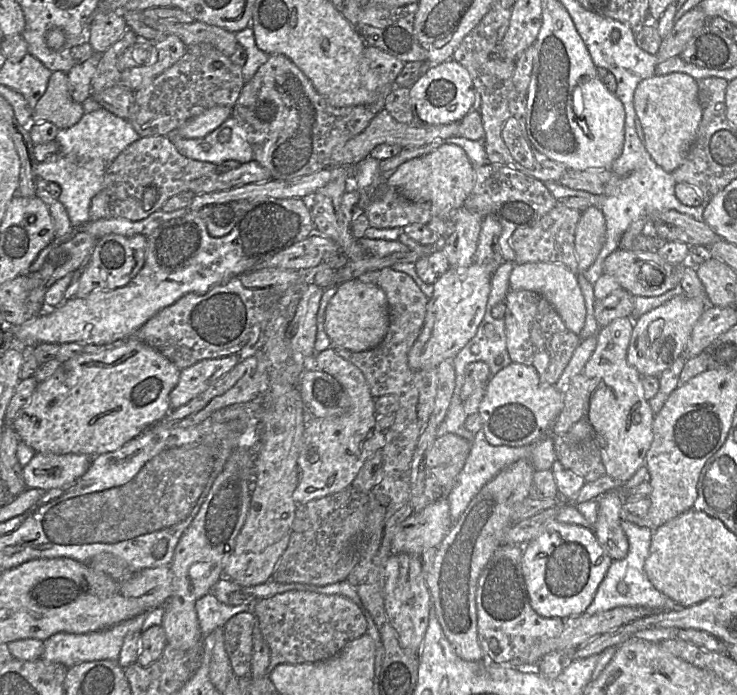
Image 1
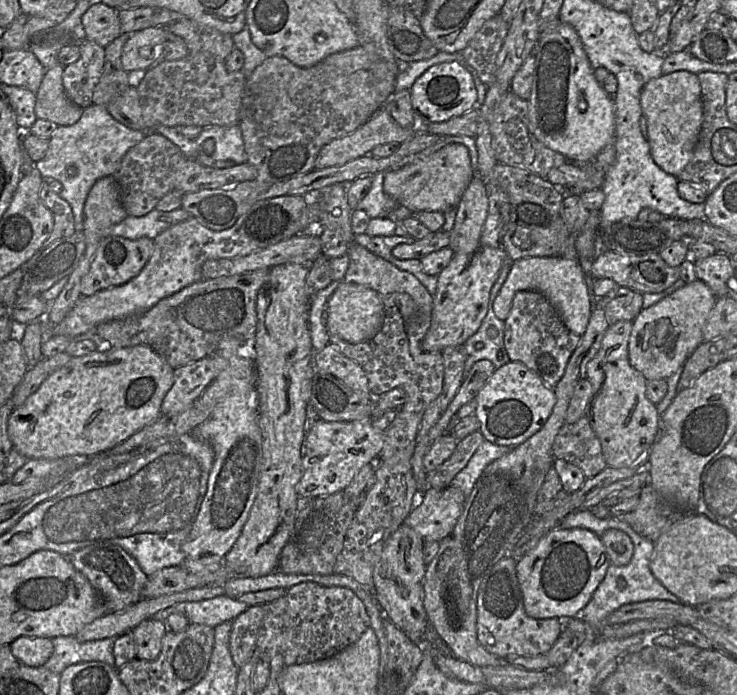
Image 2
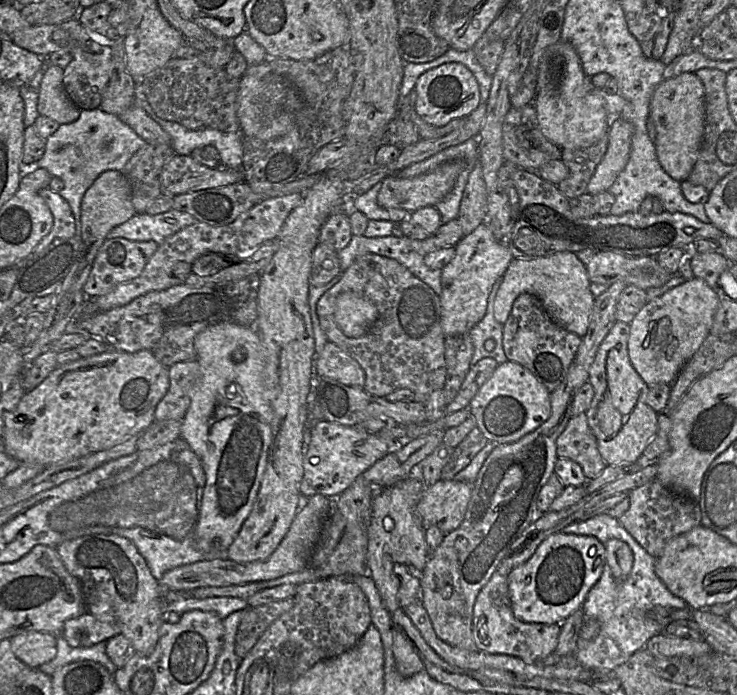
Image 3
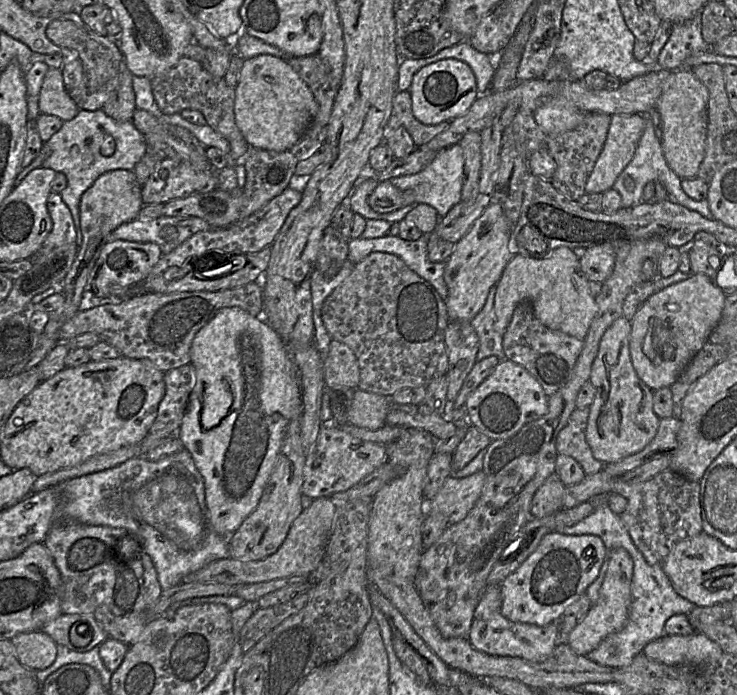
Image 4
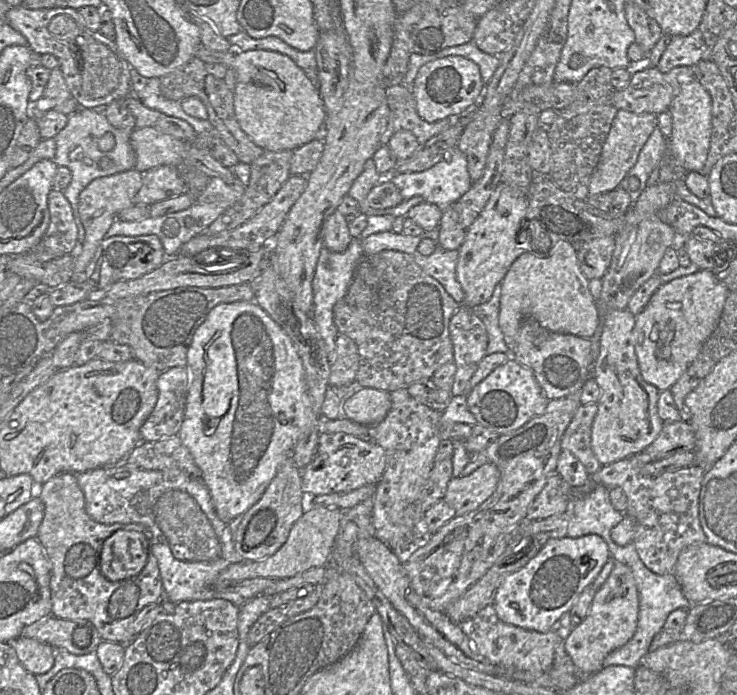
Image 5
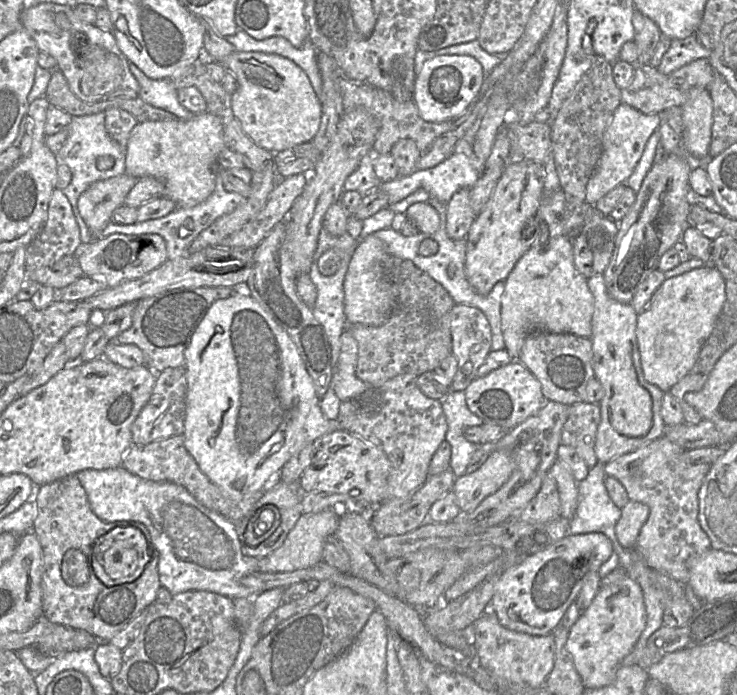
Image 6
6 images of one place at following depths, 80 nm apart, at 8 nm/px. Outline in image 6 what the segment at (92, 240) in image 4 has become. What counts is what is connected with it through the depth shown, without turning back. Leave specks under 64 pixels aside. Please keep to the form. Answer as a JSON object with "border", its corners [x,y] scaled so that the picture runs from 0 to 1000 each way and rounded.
{"border":[[[171,249],[125,263],[106,285],[106,302],[129,342],[151,317],[152,306],[168,295],[170,285],[187,258]]]}

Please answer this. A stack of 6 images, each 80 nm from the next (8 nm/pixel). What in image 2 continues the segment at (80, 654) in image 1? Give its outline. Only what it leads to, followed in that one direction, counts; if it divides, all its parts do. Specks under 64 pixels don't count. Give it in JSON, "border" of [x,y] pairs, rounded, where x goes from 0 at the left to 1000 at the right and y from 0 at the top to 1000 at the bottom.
{"border":[[[100,915],[68,918],[73,938],[58,957],[62,963],[83,968],[91,960],[111,954],[136,951],[151,960],[156,957],[153,931],[157,918],[107,924]]]}

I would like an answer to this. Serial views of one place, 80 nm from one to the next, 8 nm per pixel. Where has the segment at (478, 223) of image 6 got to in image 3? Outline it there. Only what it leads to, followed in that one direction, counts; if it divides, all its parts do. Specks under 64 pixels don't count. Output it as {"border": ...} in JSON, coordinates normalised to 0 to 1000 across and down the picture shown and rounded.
{"border":[[[655,319],[654,322],[651,322],[640,335],[638,335],[636,338],[628,341],[623,350],[617,354],[617,367],[613,371],[613,374],[600,387],[600,393],[598,393],[598,412],[600,412],[600,420],[596,424],[597,429],[597,437],[598,437],[598,471],[600,471],[600,476],[604,482],[604,485],[611,485],[611,483],[621,483],[621,482],[627,482],[627,481],[634,481],[642,469],[645,469],[650,462],[653,462],[653,459],[657,456],[658,450],[659,450],[659,445],[661,445],[661,436],[662,436],[662,427],[664,423],[668,417],[669,409],[673,406],[673,403],[680,399],[684,397],[684,393],[687,391],[692,377],[697,373],[696,365],[693,364],[693,361],[691,360],[691,357],[676,348],[668,332],[665,331],[664,325]]]}

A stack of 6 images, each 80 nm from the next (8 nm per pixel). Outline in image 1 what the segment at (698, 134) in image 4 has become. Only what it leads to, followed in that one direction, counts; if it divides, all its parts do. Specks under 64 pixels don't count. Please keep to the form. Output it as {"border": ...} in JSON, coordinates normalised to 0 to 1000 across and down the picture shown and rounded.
{"border":[[[915,104],[871,115],[860,134],[860,155],[874,190],[874,210],[887,233],[912,249],[931,229],[953,170],[946,115]]]}

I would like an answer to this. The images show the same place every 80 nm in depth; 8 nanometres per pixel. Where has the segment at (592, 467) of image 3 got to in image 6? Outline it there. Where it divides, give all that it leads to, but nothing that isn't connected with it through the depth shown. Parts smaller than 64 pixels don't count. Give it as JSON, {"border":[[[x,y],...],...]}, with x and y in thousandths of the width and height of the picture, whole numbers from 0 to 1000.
{"border":[[[784,578],[773,583],[761,622],[761,639],[779,643],[799,675],[811,666],[806,642],[814,606],[813,580]]]}

